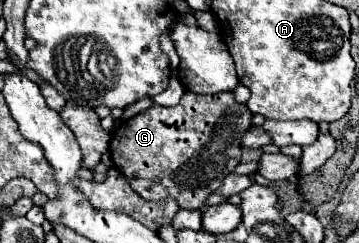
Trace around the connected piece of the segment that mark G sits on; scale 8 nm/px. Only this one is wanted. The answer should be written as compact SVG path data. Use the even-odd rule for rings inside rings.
M184 92L182 100L168 108L168 106L152 106L138 116L122 122L110 140L110 156L114 166L126 176L132 190L138 192L148 202L158 200L176 200L180 208L198 210L204 206L206 198L222 184L222 178L230 172L230 166L240 162L240 146L238 138L252 126L250 124L252 112L234 100L232 92L222 92L214 96L200 96Z

